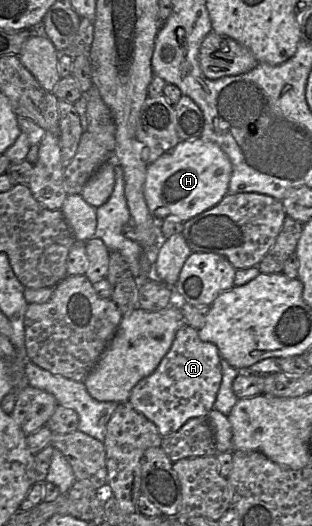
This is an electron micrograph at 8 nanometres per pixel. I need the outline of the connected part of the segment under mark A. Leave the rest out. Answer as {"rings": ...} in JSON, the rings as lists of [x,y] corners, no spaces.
{"rings":[[[183,325],[157,368],[132,388],[128,402],[156,425],[163,438],[167,437],[189,419],[206,417],[213,409],[222,380],[220,360],[215,344],[202,341],[197,329]]]}

